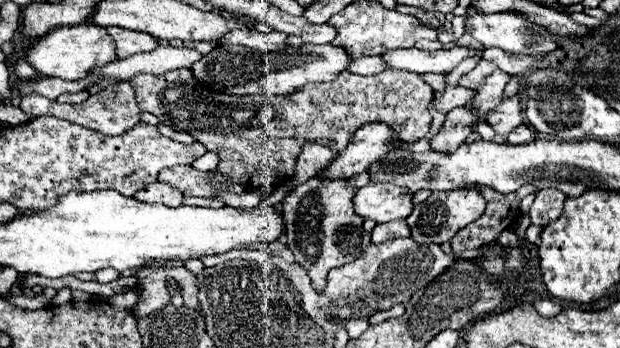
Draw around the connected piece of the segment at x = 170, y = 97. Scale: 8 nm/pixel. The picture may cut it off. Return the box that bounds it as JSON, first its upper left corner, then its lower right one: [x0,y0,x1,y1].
[130,68,434,188]

